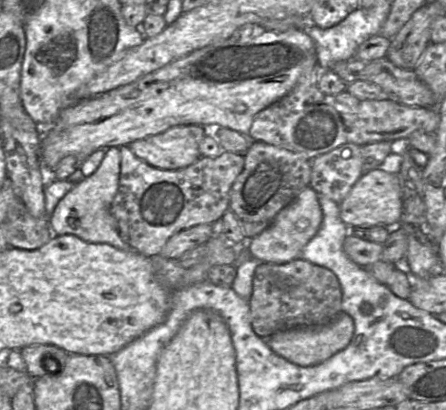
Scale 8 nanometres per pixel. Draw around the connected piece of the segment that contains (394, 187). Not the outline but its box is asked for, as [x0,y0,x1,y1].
[339,169,403,228]

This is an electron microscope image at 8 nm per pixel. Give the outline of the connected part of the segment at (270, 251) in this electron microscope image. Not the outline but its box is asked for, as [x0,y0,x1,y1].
[246,186,323,264]

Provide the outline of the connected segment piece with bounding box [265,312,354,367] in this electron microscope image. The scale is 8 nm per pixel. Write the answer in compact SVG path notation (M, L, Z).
M344 312L324 326L297 327L281 330L265 339L271 350L282 358L298 366L307 367L320 364L343 350L354 334L354 321Z

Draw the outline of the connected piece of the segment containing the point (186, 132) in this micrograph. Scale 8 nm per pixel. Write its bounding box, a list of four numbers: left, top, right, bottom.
[128,125,209,170]

